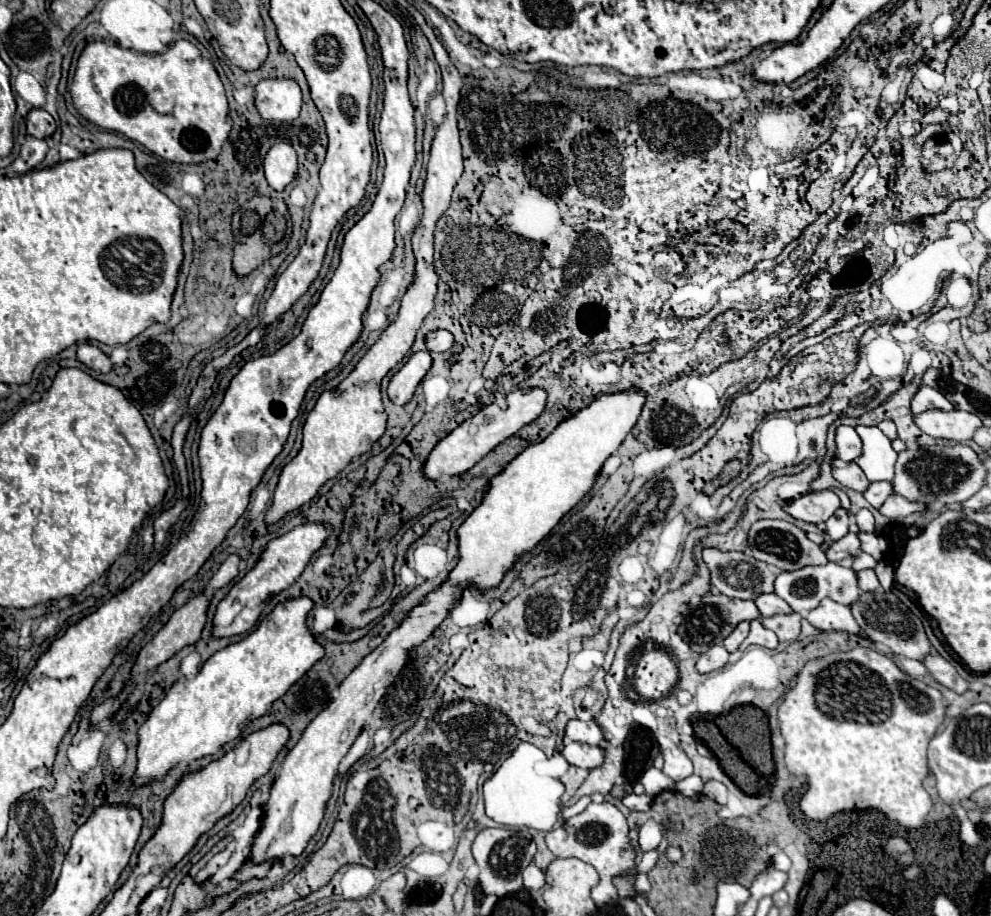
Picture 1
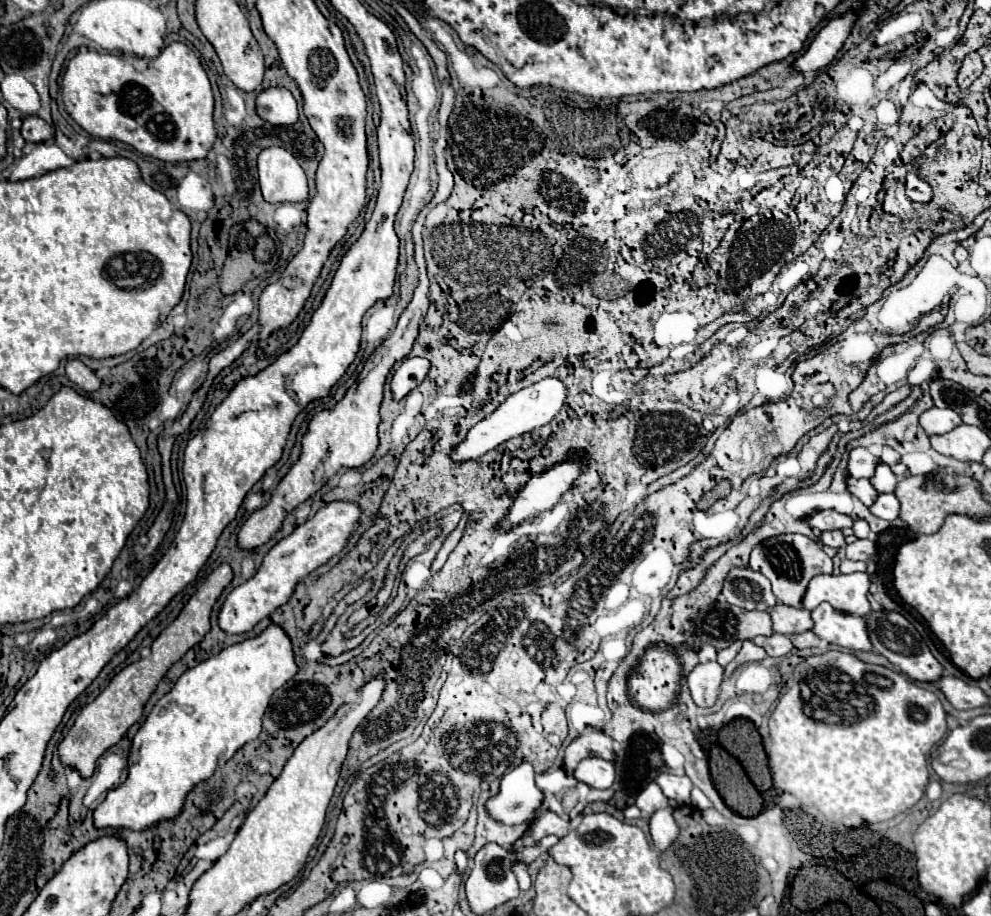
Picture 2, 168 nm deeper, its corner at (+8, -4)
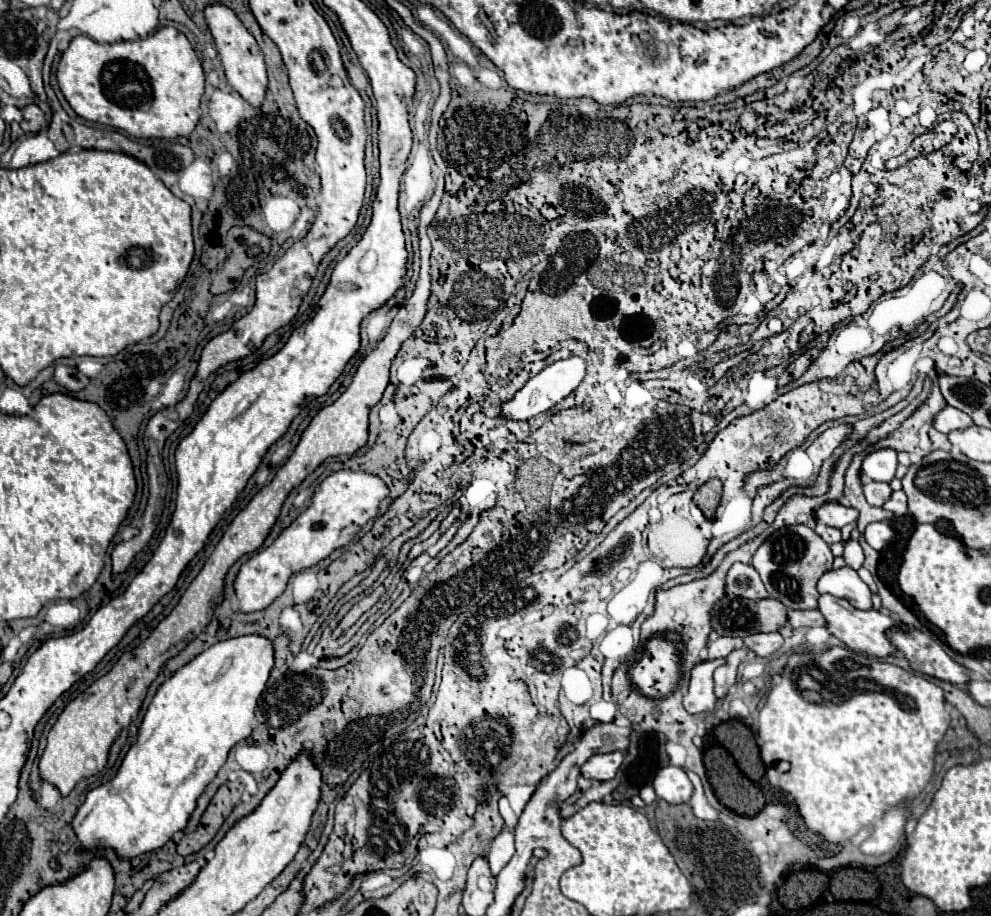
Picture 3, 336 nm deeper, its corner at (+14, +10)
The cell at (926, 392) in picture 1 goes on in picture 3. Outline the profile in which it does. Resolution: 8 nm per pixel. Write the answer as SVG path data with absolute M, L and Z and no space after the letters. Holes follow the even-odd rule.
M946 405L942 411L938 411L938 413L934 415L932 425L934 425L940 433L948 433L948 431L952 431L952 429L970 427L970 425L972 425L972 419L970 419L964 411L956 409L956 407L952 407L952 405Z

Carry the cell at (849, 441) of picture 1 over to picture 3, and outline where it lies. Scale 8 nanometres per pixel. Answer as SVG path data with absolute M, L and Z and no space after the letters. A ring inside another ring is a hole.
M876 449L864 455L862 459L862 471L874 481L884 481L888 483L894 477L898 459L894 449Z

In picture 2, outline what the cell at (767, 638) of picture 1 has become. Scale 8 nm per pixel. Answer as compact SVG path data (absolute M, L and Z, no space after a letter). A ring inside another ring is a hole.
M744 641L744 645L742 645L742 651L736 655L736 659L726 667L726 671L724 671L724 677L728 679L728 677L732 677L732 673L734 673L734 669L738 667L738 665L744 665L744 663L750 663L750 661L762 661L766 657L766 653L762 651L762 647L758 647L758 645L754 645L752 641Z

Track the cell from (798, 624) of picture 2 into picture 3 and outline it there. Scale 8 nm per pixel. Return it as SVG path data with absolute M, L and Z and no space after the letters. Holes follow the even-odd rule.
M788 609L788 621L790 627L812 627L812 625L824 625L824 617L818 609Z

